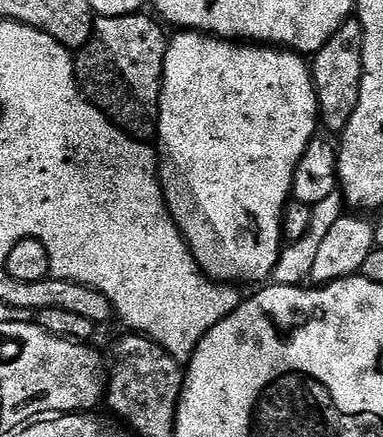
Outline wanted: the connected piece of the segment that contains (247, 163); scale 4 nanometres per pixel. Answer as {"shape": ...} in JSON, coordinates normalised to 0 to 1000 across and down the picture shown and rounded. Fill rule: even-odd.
{"shape":[[[470,69],[457,78],[462,82],[452,80],[441,89],[433,114],[428,195],[418,208],[418,277],[407,300],[413,391],[418,423],[428,437],[428,460],[525,622],[535,622],[554,641],[593,645],[608,654],[687,652],[708,634],[731,588],[731,572],[747,556],[731,503],[742,497],[742,476],[752,469],[762,444],[768,389],[778,371],[789,371],[789,352],[799,352],[799,334],[809,334],[809,325],[830,311],[825,293],[830,295],[836,284],[836,245],[807,140],[786,121],[744,114],[728,105],[577,92],[572,82],[548,82],[540,73]]]}

